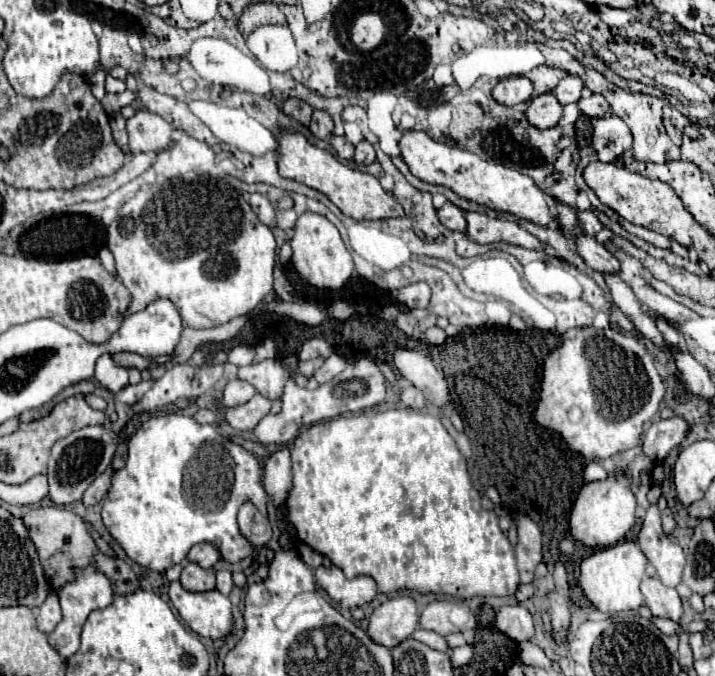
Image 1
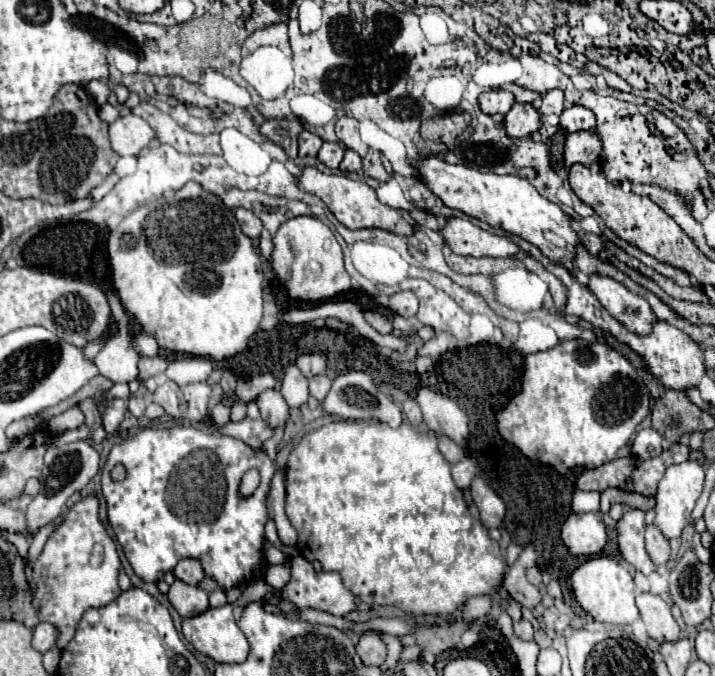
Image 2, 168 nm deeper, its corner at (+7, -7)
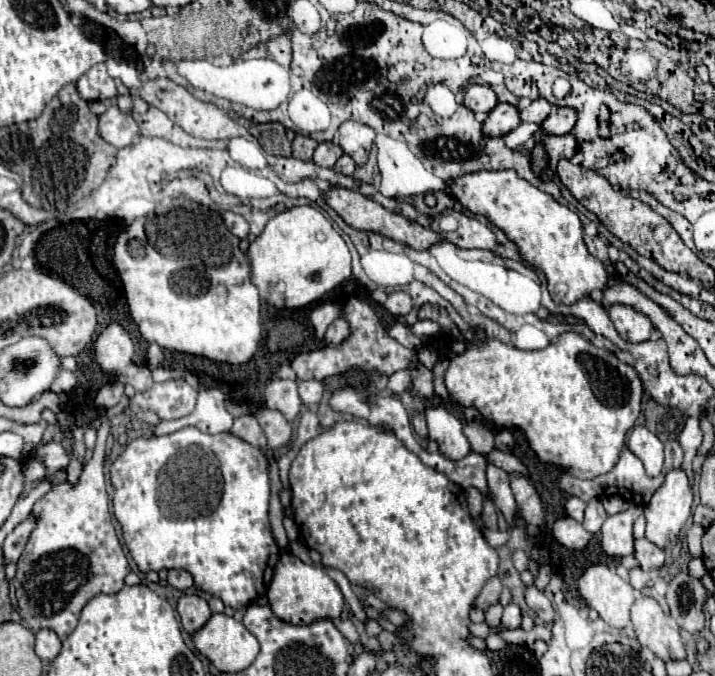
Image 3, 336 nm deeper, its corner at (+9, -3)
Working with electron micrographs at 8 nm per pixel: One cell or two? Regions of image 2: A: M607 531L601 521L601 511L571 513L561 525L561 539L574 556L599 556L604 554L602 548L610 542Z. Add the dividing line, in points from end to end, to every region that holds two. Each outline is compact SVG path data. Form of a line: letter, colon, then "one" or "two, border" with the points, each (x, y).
A: one

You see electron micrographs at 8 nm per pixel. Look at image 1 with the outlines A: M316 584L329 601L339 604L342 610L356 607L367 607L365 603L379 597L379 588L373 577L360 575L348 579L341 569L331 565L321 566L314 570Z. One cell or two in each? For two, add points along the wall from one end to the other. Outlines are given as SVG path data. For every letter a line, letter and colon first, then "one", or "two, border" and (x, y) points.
A: one

